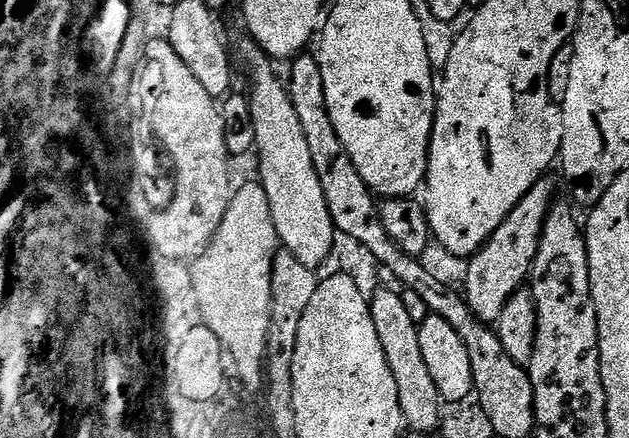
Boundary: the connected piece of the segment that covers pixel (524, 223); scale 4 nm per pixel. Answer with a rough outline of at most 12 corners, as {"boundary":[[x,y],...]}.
{"boundary":[[542,178],[467,261],[462,295],[496,322],[529,279],[553,203]]}

